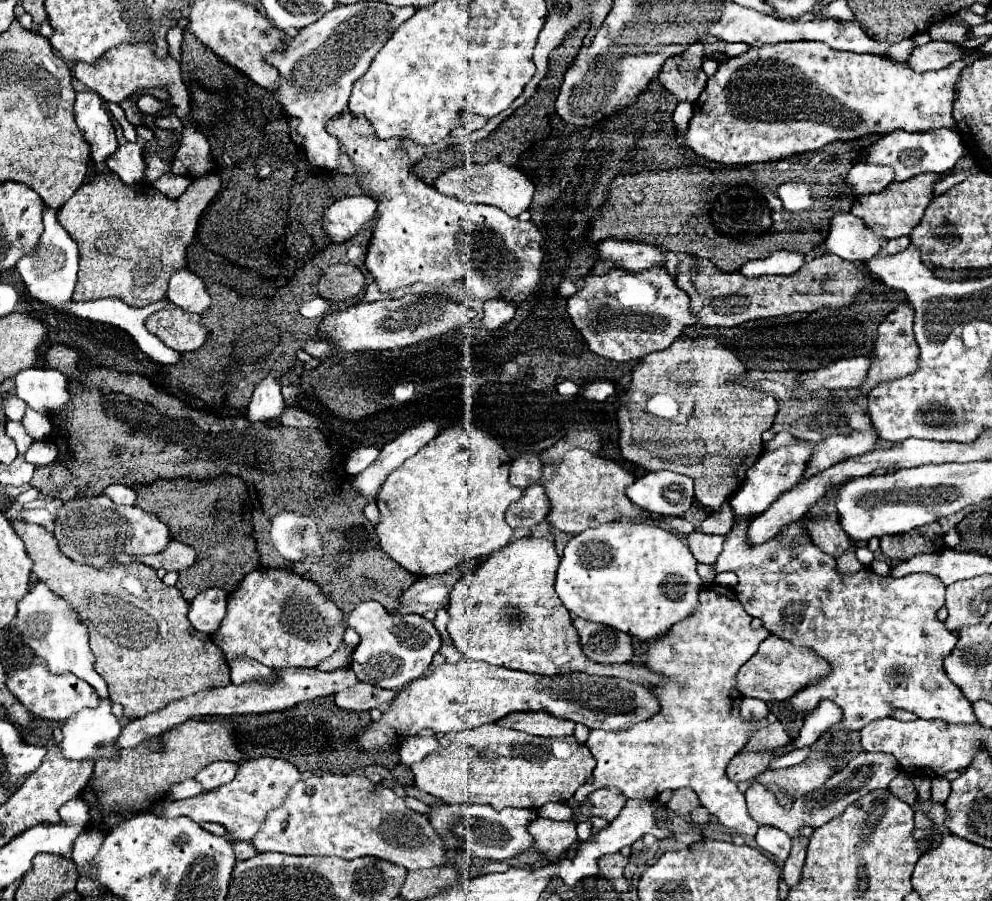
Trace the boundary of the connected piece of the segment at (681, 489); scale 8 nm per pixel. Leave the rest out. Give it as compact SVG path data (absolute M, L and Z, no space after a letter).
M650 471L626 489L632 503L652 515L682 517L694 501L692 479L672 471Z

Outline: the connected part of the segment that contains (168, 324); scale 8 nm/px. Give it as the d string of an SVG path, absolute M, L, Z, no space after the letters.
M176 305L152 313L146 321L146 329L160 337L164 345L180 353L196 351L204 345L208 335L200 323L200 315L186 313Z

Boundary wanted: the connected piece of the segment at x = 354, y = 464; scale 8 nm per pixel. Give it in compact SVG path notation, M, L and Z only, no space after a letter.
M360 446L349 451L346 461L344 461L344 469L350 475L356 475L360 471L364 471L374 459L378 458L378 449L374 447Z

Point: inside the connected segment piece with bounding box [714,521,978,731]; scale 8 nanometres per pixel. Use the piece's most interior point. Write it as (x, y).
(880, 635)

